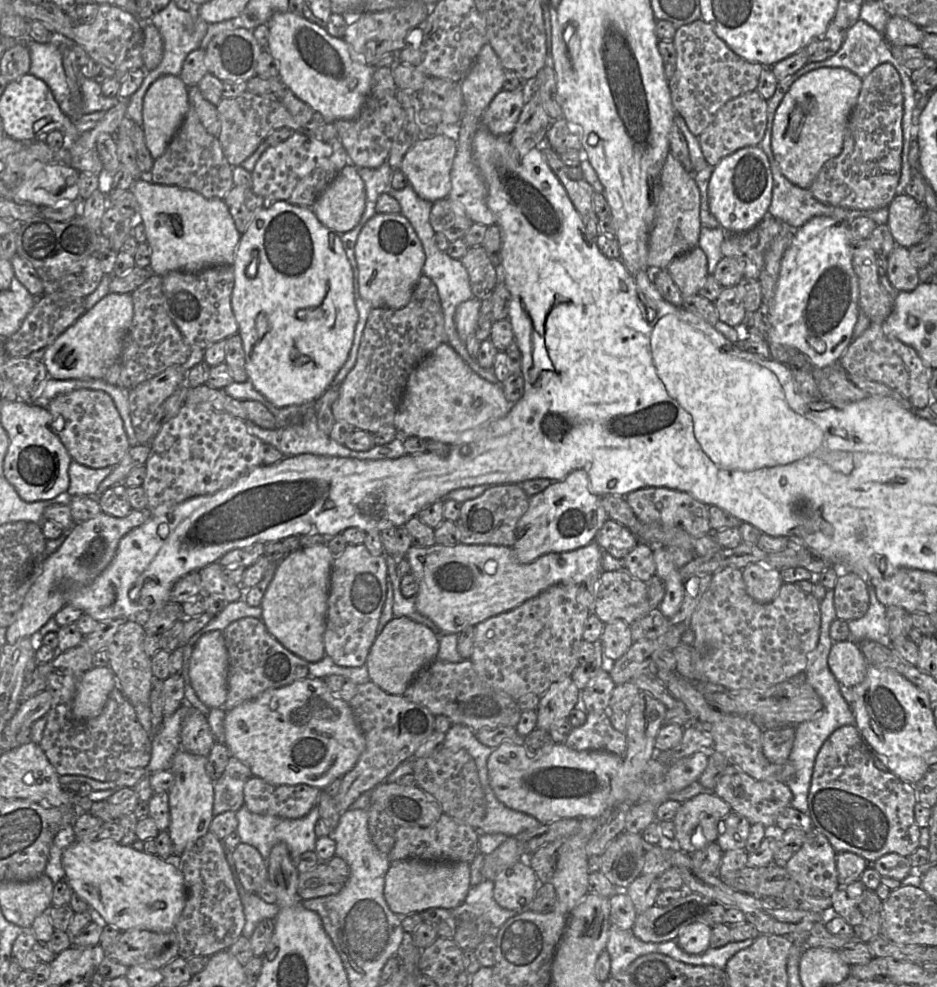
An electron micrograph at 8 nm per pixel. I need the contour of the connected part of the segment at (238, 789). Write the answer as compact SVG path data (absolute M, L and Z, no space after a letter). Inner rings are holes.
M222 774L214 784L213 816L231 811L236 813L244 805L245 781Z

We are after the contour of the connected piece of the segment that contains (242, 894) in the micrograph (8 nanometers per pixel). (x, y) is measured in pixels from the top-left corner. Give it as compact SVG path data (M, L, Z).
M227 851L227 860L244 910L245 925L242 930L242 936L250 939L256 926L262 920L266 918L275 919L279 912L279 907L276 903L265 902L256 893L247 892L239 881L230 851Z

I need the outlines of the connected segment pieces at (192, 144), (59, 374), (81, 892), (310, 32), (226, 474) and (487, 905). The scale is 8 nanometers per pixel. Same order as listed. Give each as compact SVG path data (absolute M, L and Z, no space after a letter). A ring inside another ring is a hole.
M190 106L167 150L155 160L150 181L160 185L190 189L208 199L223 200L234 187L233 168L223 153L218 137L206 131L195 109Z
M131 293L107 294L45 348L42 361L49 378L105 380L108 370L120 357L123 340L131 327L132 319Z
M113 840L75 841L62 853L65 879L73 892L83 898L102 918L103 923L119 931L142 929L166 933L174 931L186 902L186 888L183 874L173 861L165 861L156 854L137 851Z
M290 11L274 13L266 25L269 28L266 50L277 65L280 81L323 115L326 123L355 118L370 92L373 66L354 59L343 39L332 37L325 28Z
M183 405L152 439L146 460L146 474L142 487L147 496L146 511L163 503L180 503L191 497L212 494L232 484L238 477L263 464L263 442L248 432L245 421L212 407L189 407Z
M482 880L479 884L472 886L464 902L451 910L453 919L457 921L465 912L485 916L498 931L517 912L501 907L493 897L493 888L492 880Z

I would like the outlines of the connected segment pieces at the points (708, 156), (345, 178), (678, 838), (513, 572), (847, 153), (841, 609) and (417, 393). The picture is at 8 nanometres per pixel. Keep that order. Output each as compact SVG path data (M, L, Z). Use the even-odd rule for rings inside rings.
M754 90L729 100L719 109L714 120L698 137L701 151L710 167L716 167L723 158L739 149L760 145L767 127L767 105L767 101Z
M347 164L321 192L312 210L327 228L337 234L352 230L366 207L366 188L358 169Z
M704 792L681 804L673 822L676 847L692 854L716 842L730 806L712 792Z
M593 541L573 551L542 555L528 564L518 562L511 547L487 544L458 543L444 546L435 543L430 547L411 545L405 557L411 566L411 573L419 583L419 590L415 595L417 611L432 620L442 634L459 634L466 627L475 627L488 618L518 607L553 585L583 584L591 574L603 572L602 555L603 550Z
M889 63L876 66L863 80L844 134L840 154L828 160L809 190L821 203L857 210L888 207L896 196L902 169L904 113L902 83Z
M852 571L840 574L834 587L834 606L838 619L851 621L862 618L869 608L866 582Z
M442 343L411 372L394 417L393 426L402 438L416 436L426 440L457 445L480 440L486 433L487 424L505 416L513 405L505 398L500 385L492 384L481 378L470 369L449 344Z

